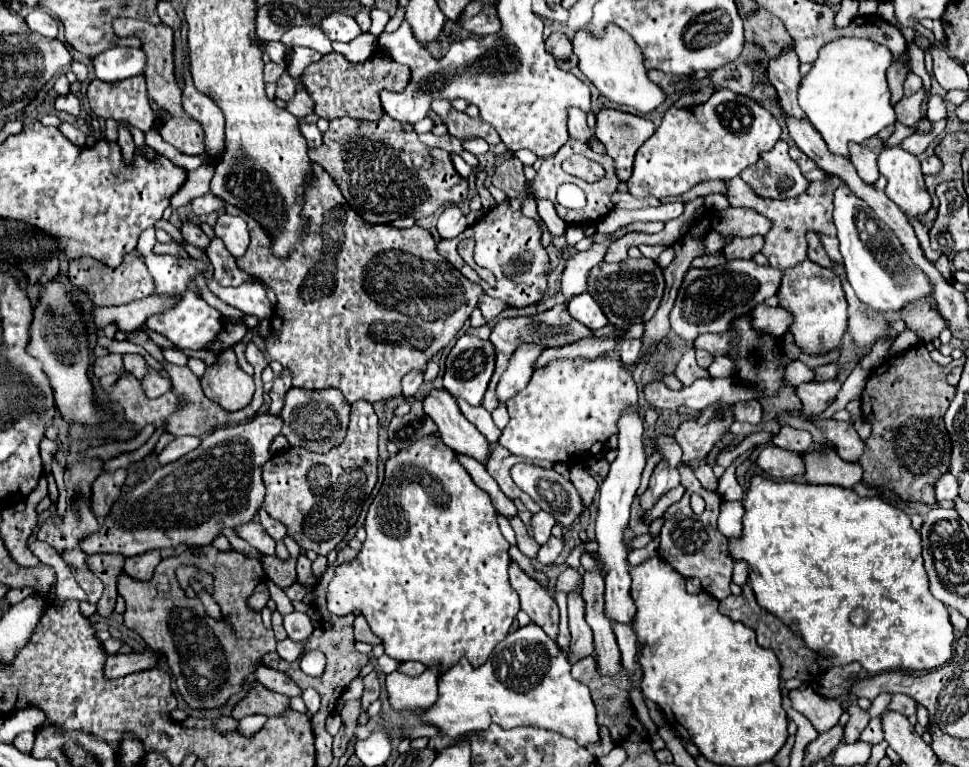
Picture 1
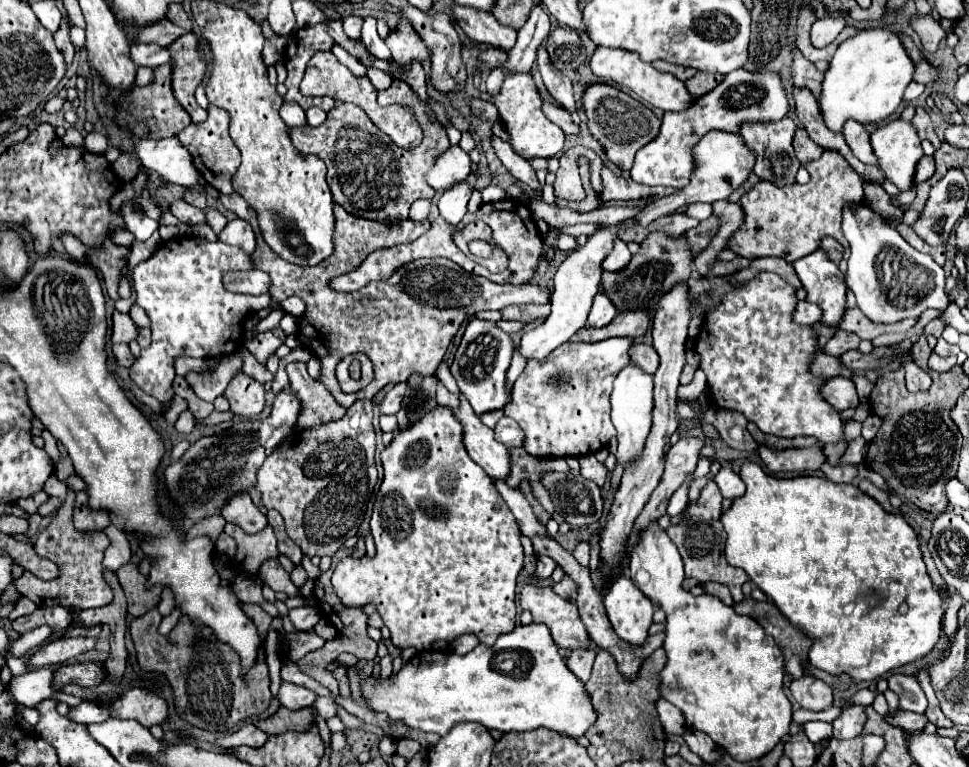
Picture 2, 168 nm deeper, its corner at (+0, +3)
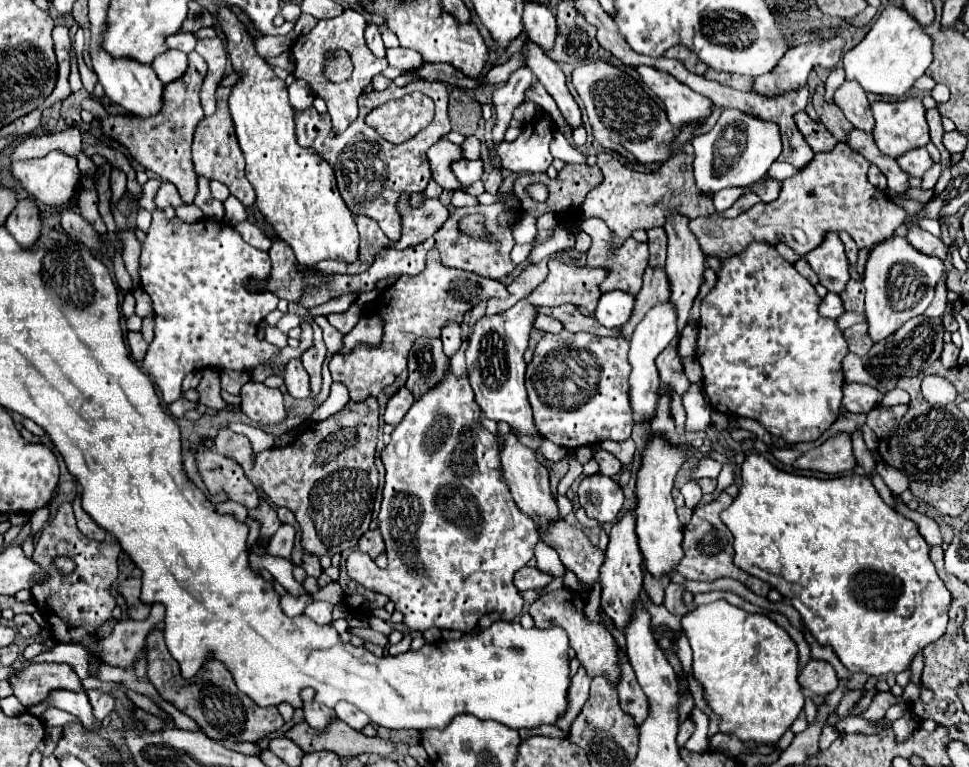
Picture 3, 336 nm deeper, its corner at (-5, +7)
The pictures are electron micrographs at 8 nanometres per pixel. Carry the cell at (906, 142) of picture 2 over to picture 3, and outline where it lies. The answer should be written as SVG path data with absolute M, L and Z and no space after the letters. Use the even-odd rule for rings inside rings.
M908 97L904 101L894 101L894 103L886 103L886 101L876 101L872 105L872 113L876 119L876 127L874 127L874 141L878 145L878 149L882 153L886 153L892 159L902 157L902 153L908 153L910 149L918 149L924 147L930 137L928 137L928 123L924 119L926 109L922 107L920 99Z

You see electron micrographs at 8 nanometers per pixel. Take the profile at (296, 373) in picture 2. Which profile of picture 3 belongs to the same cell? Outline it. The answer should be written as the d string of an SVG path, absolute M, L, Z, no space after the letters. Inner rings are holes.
M312 323L312 329L314 329L314 345L300 359L302 359L304 369L310 375L312 391L320 391L320 387L322 387L322 373L320 371L322 371L322 363L326 357L326 345L322 341L322 329L316 323Z

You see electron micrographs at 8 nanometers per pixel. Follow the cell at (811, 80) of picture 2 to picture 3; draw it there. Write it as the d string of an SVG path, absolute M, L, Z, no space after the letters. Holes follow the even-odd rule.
M818 83L814 95L812 95L812 105L820 117L820 123L826 125L826 129L838 139L838 141L844 141L846 133L852 129L852 125L846 121L844 113L836 107L836 103L828 103L824 99L824 83Z

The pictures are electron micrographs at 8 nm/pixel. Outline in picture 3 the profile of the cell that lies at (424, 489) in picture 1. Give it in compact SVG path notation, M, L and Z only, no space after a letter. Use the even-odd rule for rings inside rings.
M448 373L438 387L416 401L392 431L390 443L380 457L386 467L386 485L378 529L386 543L388 565L380 569L370 555L352 551L346 559L348 575L358 585L386 595L396 605L396 611L404 615L402 623L412 633L430 627L468 633L488 613L498 613L502 621L514 621L524 601L512 579L534 557L534 545L540 537L534 521L514 505L508 487L500 479L498 443L480 425L480 407L474 401L468 377L458 379Z

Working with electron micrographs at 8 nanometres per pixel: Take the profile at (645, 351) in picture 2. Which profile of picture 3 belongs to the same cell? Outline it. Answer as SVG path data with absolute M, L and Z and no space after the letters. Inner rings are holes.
M670 344L656 357L656 367L662 383L670 383L678 395L684 395L690 389L690 381L682 371L682 363L675 345Z

